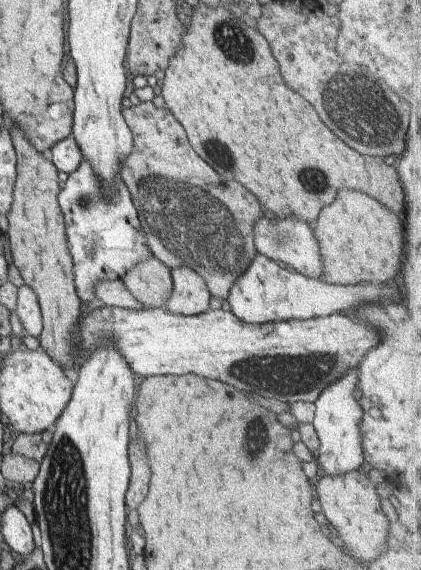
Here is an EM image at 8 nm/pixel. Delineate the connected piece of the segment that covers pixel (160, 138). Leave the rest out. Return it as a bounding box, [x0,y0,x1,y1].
[119,101,263,298]

